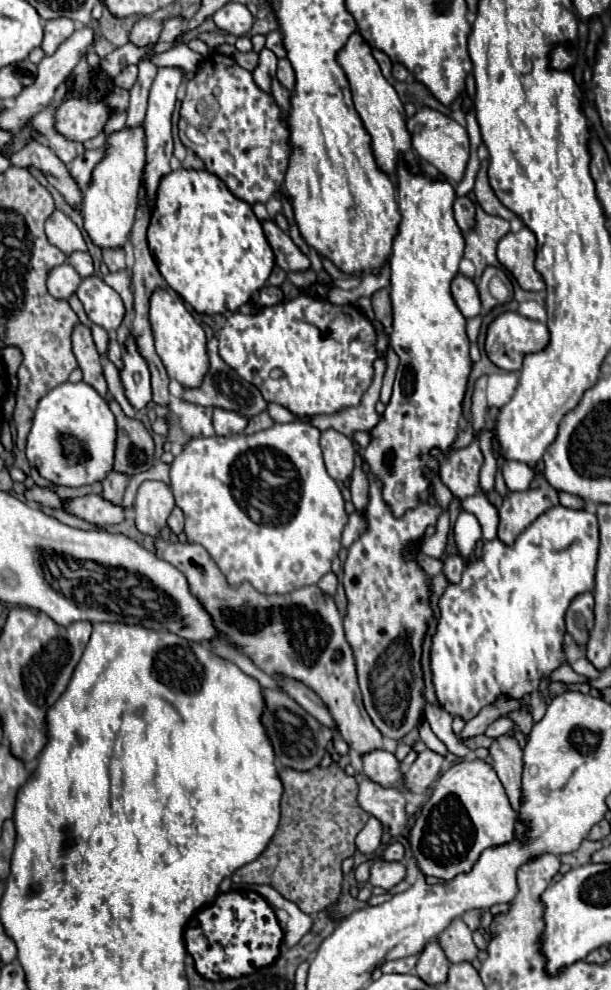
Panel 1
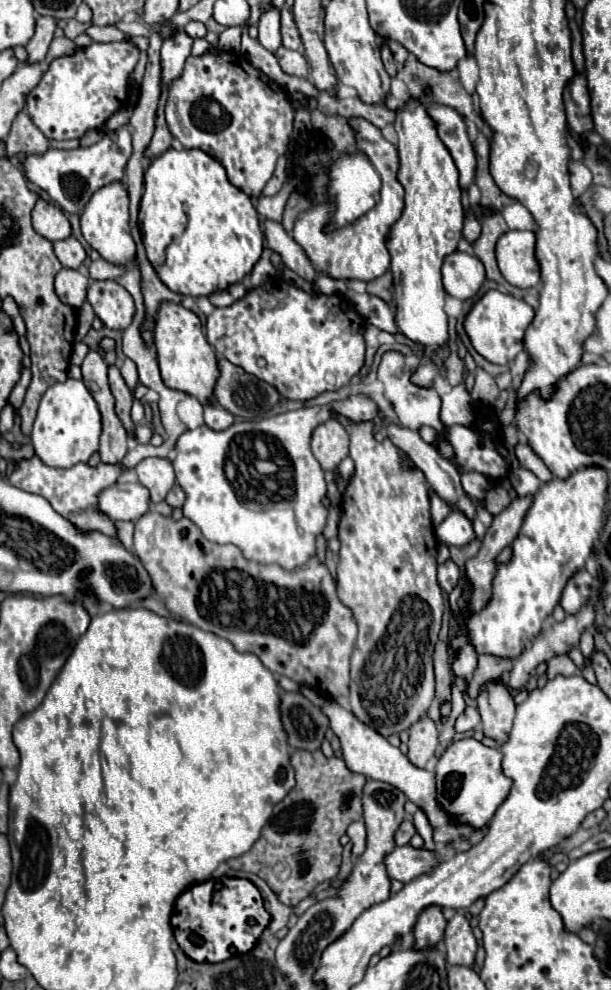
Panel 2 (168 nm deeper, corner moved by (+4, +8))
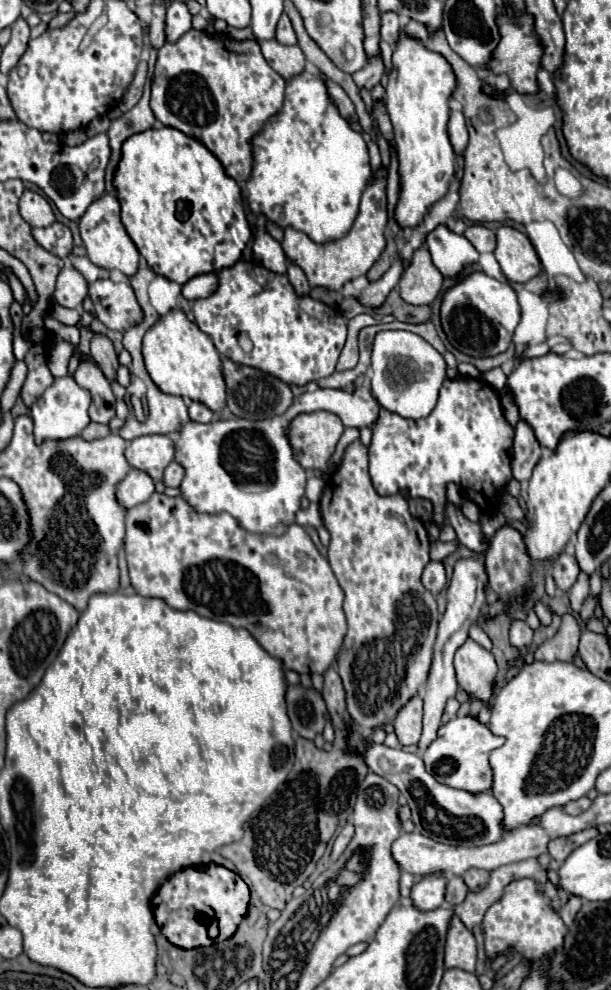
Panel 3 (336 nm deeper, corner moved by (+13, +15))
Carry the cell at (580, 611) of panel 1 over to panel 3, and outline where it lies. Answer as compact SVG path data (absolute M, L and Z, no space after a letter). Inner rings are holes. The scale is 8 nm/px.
M562 552L556 562L554 562L554 568L552 568L552 574L554 574L554 580L556 580L556 586L564 592L568 592L572 588L572 584L576 582L578 578L578 572L580 572L580 566L576 564L576 558L568 552Z

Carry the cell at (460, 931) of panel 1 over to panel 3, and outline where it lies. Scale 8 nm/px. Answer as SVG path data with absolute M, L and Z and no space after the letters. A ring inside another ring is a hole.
M454 916L446 940L446 968L460 968L474 972L476 966L476 940L474 934Z

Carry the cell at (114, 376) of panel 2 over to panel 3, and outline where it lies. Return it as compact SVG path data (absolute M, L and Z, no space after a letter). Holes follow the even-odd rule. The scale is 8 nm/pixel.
M94 334L92 342L90 342L90 356L96 360L96 364L100 366L100 370L106 374L108 380L116 378L116 368L118 368L118 356L114 352L112 340L104 334Z

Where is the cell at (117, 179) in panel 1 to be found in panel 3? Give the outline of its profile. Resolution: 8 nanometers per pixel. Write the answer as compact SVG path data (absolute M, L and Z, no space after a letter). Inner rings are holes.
M102 196L100 200L92 202L86 210L86 214L80 218L78 222L80 226L80 236L84 240L84 248L88 252L88 258L104 268L104 270L120 270L122 274L126 274L128 278L134 276L138 272L138 258L140 258L140 252L138 248L134 246L132 238L128 236L126 228L122 226L122 220L120 220L120 204L118 204L118 198L116 196Z

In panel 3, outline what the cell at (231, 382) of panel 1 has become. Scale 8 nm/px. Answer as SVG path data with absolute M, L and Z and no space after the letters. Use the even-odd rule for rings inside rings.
M222 358L222 366L224 366L226 388L228 388L228 408L234 416L246 420L264 420L272 416L280 416L292 406L294 394L290 386L280 378L252 366L240 366L228 358Z

